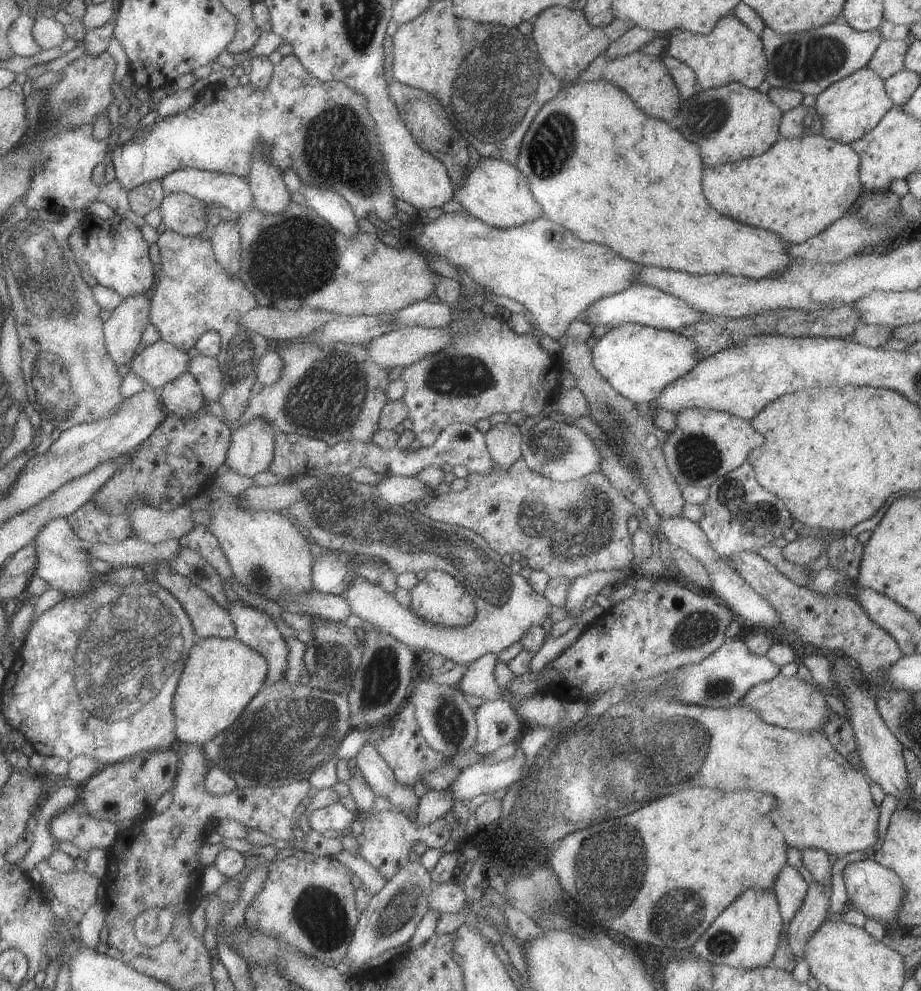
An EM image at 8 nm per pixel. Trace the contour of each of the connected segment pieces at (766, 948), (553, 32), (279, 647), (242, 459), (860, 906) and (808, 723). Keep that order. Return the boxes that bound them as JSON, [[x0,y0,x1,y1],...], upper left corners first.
[[692,888,782,969],[530,6,633,82],[227,602,288,687],[224,418,275,476],[842,858,902,922],[737,674,831,731]]

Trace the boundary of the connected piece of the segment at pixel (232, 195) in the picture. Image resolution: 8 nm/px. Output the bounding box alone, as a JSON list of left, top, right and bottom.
[160,169,252,214]

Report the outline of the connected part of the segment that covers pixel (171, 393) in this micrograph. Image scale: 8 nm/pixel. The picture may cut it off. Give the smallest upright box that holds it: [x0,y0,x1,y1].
[156,371,207,419]

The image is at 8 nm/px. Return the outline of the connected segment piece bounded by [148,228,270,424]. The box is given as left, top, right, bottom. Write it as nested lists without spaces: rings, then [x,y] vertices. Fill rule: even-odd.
[[[165,229],[155,242],[160,254],[155,290],[150,299],[148,322],[158,330],[159,340],[175,348],[188,351],[202,334],[208,331],[220,337],[220,351],[216,356],[224,382],[218,403],[225,413],[223,422],[231,424],[247,406],[249,390],[256,381],[258,360],[270,346],[260,334],[241,328],[238,318],[251,310],[257,301],[245,288],[239,276],[231,276],[216,261],[211,241],[195,236],[183,236]]]

